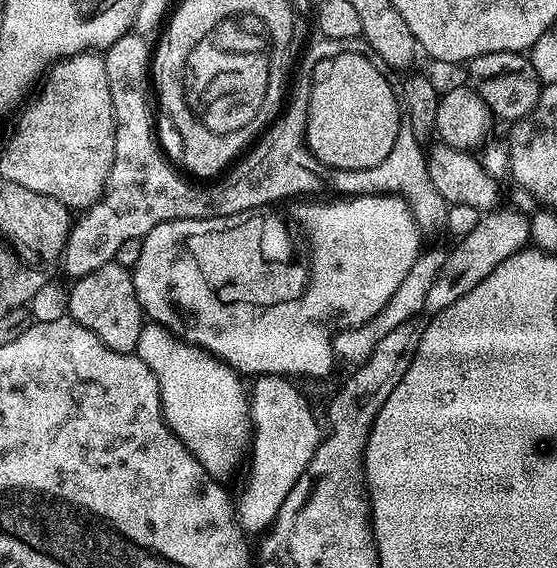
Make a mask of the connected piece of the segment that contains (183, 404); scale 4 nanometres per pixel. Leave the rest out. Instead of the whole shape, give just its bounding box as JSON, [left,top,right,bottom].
[134,322,248,477]

